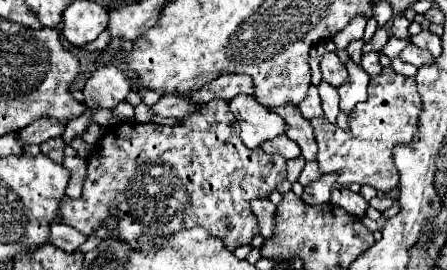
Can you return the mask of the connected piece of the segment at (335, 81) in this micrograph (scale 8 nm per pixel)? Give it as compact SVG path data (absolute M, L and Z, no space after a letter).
M326 52L322 56L320 70L322 70L322 80L328 82L334 88L338 88L340 84L344 84L344 78L348 74L348 70L342 66L342 62L338 60L338 56L334 52Z

